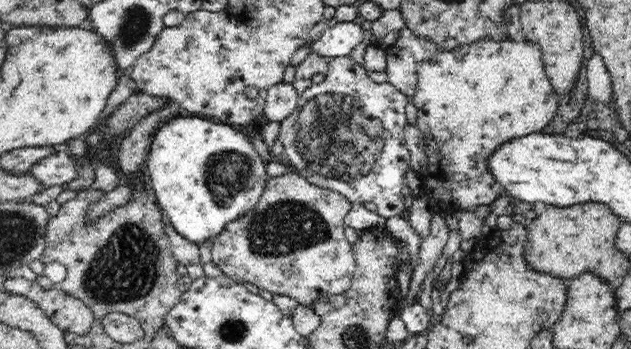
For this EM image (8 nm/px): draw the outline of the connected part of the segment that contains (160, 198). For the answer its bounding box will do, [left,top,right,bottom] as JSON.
[144,115,270,245]

